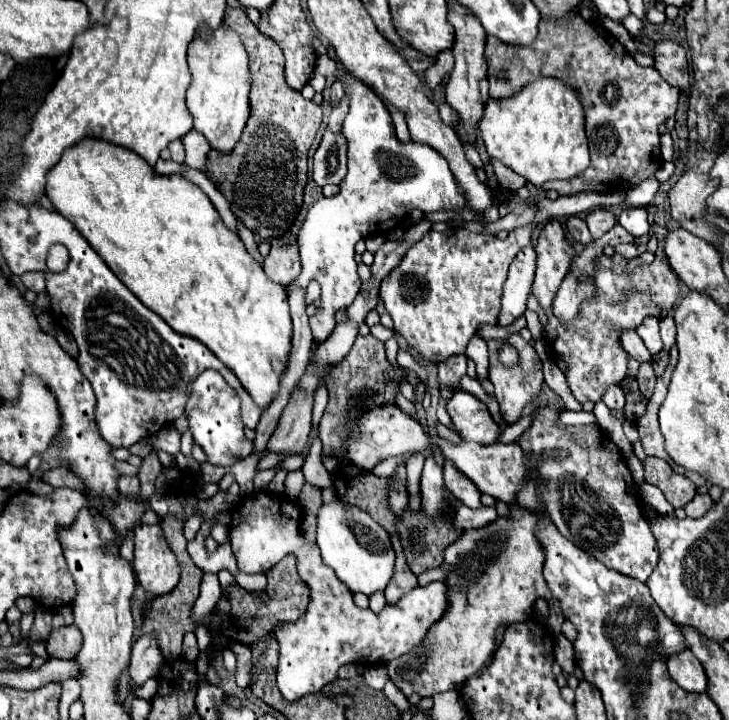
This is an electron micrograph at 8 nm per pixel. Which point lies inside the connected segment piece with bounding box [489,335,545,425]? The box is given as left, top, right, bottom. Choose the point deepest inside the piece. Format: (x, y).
(514, 388)

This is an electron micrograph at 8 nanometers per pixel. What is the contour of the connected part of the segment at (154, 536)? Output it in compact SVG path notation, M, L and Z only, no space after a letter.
M159 525L135 527L133 569L141 587L153 595L165 595L179 583L179 565Z

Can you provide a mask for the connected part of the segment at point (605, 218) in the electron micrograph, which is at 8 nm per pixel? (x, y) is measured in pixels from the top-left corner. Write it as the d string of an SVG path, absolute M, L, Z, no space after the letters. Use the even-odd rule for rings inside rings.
M595 209L593 213L587 215L585 221L589 225L589 231L591 231L593 239L599 239L601 235L605 235L617 223L617 217L607 209Z

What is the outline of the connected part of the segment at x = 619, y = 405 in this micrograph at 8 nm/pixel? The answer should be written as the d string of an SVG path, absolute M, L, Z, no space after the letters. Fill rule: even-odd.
M619 385L607 387L607 391L603 395L603 403L609 409L623 409L623 405L625 405L625 393L623 393L623 389Z

